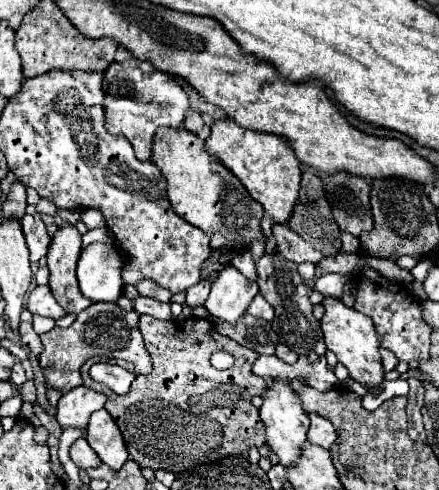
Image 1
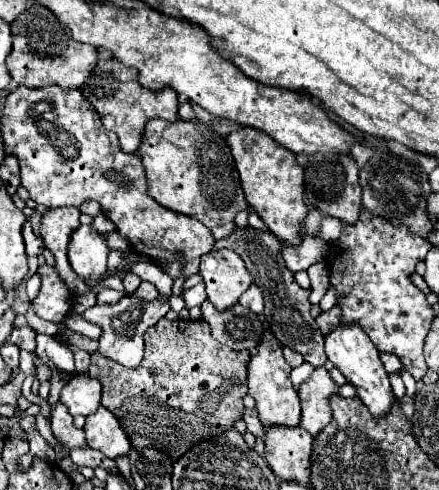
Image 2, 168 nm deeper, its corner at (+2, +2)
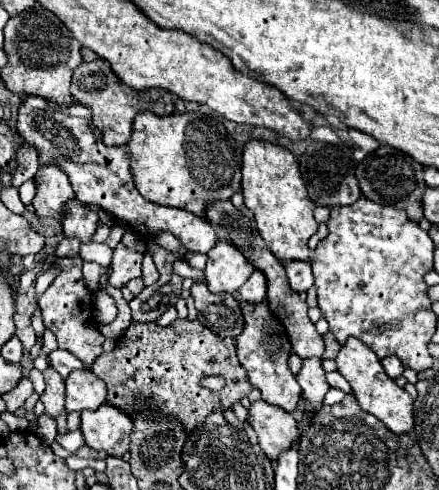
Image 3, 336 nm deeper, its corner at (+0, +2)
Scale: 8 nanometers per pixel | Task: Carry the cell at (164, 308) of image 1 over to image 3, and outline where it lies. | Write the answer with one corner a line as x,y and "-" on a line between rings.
147,251
145,253
145,257
143,257
143,281
145,281
145,285
153,285
155,281
157,281
157,269
155,269
155,265
153,265
153,257
151,257
151,251

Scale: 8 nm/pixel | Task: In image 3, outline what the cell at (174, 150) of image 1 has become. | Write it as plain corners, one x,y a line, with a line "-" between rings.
143,111
135,117
127,143
133,183
151,203
187,209
205,217
207,203
231,199
231,195
241,189
243,147
235,143
225,125
213,115
195,111
159,117
151,111

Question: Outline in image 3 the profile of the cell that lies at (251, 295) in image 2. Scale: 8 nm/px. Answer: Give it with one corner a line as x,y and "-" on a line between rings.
253,269
251,277
243,283
243,287
239,289
239,299
241,301
263,301
265,299
265,291
267,291
267,279
259,269

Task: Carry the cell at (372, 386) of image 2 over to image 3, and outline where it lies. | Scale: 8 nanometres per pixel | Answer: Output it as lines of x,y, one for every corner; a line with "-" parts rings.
349,339
337,355
337,371
351,383
353,395
363,411
375,415
391,433
405,435
413,429
413,399
383,371
377,355
361,341

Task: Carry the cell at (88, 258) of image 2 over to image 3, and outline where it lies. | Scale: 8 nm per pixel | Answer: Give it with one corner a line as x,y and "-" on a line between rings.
69,201
63,211
63,235
79,237
81,243
89,243
97,229
97,213
83,207
79,201

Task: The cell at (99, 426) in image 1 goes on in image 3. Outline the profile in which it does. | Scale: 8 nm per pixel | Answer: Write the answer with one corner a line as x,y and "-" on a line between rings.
103,403
97,411
81,413
81,433
85,445
113,457
123,457
123,453
129,451
131,427
131,417
109,403

